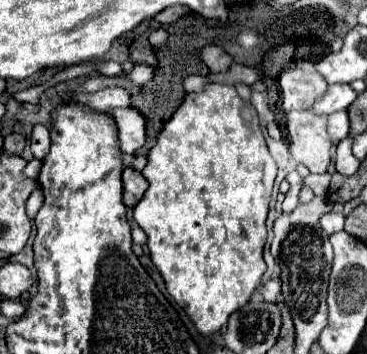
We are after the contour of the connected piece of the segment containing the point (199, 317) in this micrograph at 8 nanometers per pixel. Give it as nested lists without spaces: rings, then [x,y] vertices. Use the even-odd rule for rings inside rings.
[[[205,84],[203,92],[189,92],[185,94],[185,100],[181,102],[181,106],[177,108],[177,112],[171,116],[171,120],[163,126],[161,134],[157,136],[157,144],[149,150],[147,154],[147,166],[143,168],[143,176],[149,182],[149,188],[143,196],[143,200],[137,204],[135,208],[135,222],[145,230],[149,242],[149,252],[151,252],[151,260],[157,266],[157,270],[161,272],[165,284],[167,284],[167,292],[175,298],[175,302],[189,314],[189,318],[195,322],[197,330],[201,334],[213,334],[217,330],[221,330],[227,324],[227,318],[239,310],[249,298],[251,294],[257,290],[261,276],[265,272],[265,262],[263,262],[263,246],[267,240],[267,228],[265,228],[265,220],[267,220],[267,212],[269,212],[269,200],[271,200],[271,188],[273,188],[273,180],[277,176],[277,164],[269,154],[269,148],[265,144],[261,126],[259,126],[259,114],[253,108],[251,102],[241,100],[241,96],[237,94],[235,86],[227,86],[227,84]]]

